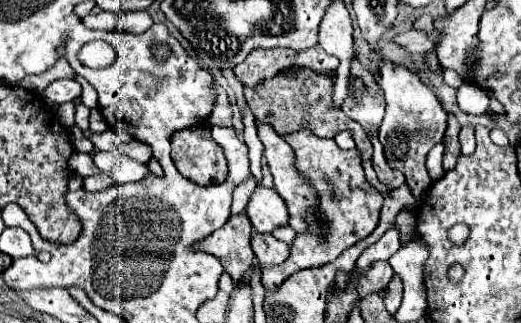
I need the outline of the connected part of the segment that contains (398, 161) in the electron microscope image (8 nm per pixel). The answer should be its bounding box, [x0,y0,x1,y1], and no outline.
[378,63,448,197]

